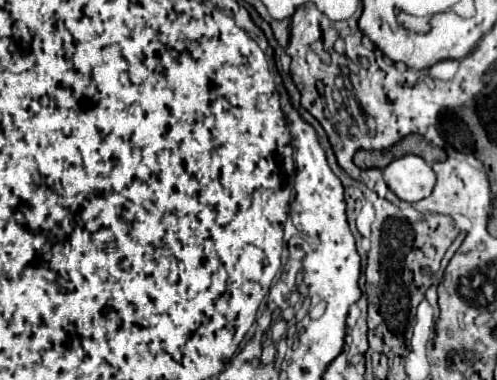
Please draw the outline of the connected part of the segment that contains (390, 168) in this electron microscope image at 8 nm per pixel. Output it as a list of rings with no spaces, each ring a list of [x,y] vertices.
[[[405,155],[391,161],[383,169],[383,179],[387,187],[407,203],[425,199],[435,187],[435,173],[431,165],[417,155]]]

